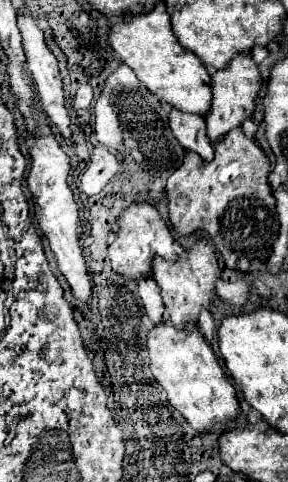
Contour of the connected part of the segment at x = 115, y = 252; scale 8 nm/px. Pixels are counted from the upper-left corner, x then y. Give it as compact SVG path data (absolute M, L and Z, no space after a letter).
M137 200L131 206L127 206L119 218L117 218L119 230L115 232L115 242L109 244L109 260L111 268L125 278L141 278L151 274L151 258L161 256L167 260L177 260L177 252L173 248L173 236L167 228L165 220L157 212L157 208L145 200Z

